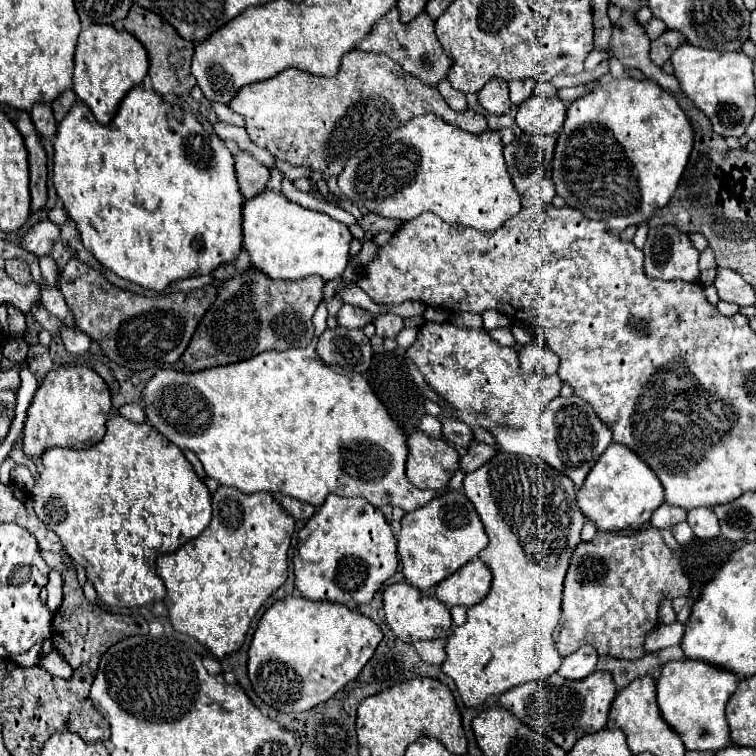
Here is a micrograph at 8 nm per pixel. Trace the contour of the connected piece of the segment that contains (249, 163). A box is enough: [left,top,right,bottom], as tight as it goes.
[234,151,270,199]

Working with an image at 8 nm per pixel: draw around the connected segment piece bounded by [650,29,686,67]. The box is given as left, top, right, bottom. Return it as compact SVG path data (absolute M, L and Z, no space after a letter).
M668 29L668 31L664 31L658 39L652 41L650 59L652 59L658 67L662 67L662 65L670 59L672 51L674 51L676 47L680 47L682 43L686 43L684 35L680 35L680 31L672 31L672 29Z

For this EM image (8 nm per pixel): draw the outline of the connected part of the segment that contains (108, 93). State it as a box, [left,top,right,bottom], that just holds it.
[74,25,148,125]

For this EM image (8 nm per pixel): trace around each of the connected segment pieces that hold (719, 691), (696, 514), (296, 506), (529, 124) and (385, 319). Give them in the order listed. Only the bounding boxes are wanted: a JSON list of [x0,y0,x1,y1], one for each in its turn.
[[656,661,740,751],[686,507,720,539],[274,493,316,519],[516,95,566,135],[374,313,404,339]]

